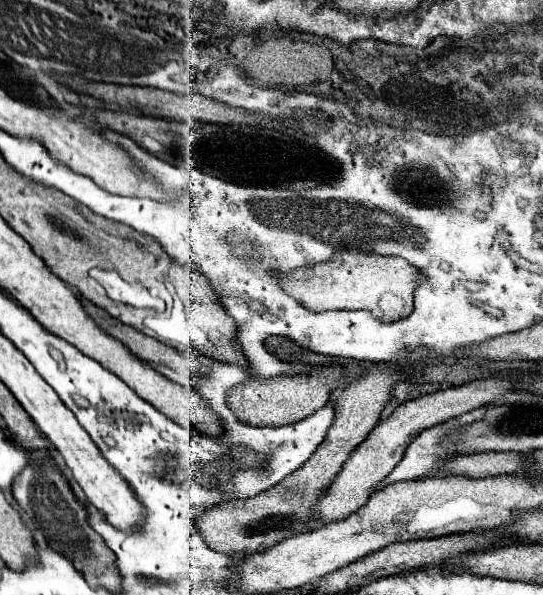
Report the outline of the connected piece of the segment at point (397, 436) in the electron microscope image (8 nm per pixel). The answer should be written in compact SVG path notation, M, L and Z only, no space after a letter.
M485 379L485 381L471 381L457 387L447 387L429 395L421 395L417 399L411 399L407 403L401 403L385 421L379 421L377 427L367 435L367 439L351 453L351 457L343 463L343 469L335 477L335 481L323 491L323 497L319 497L313 519L319 523L335 523L349 517L355 509L363 507L371 493L379 487L379 483L393 471L393 467L403 459L403 453L407 445L427 427L433 427L437 423L443 423L451 417L459 417L475 407L489 405L495 399L499 399L503 393L513 391L515 385L511 381L501 379Z

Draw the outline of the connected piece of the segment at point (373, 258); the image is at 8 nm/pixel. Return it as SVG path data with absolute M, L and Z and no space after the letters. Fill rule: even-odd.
M339 249L339 253L335 253L329 261L325 263L317 263L313 267L299 267L293 269L289 273L279 273L277 275L279 287L295 297L301 305L305 305L309 311L313 313L321 313L321 311L371 311L373 317L377 317L379 321L399 321L403 317L411 315L413 309L413 289L419 287L419 283L425 281L423 273L419 273L419 269L415 269L411 263L403 261L401 257L383 257L383 255L375 255L375 253L367 253L367 251L357 251L357 249ZM387 293L387 301L381 301L381 297Z

